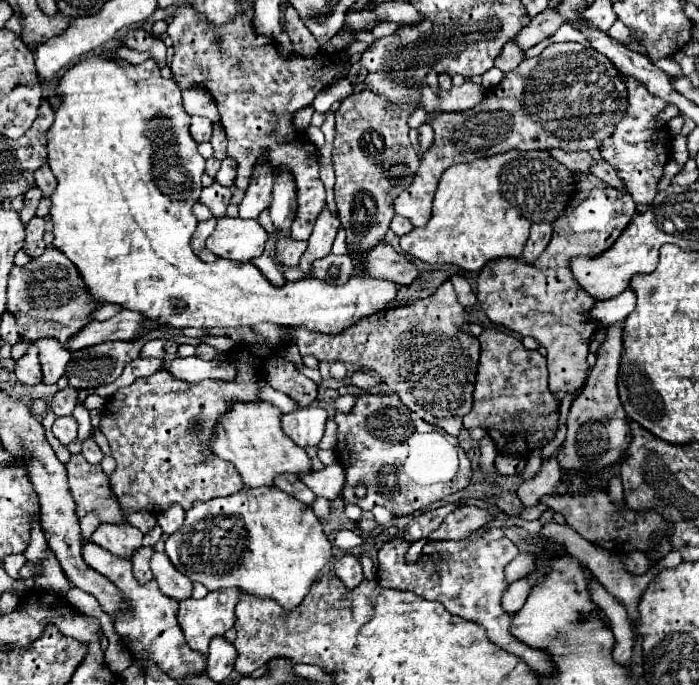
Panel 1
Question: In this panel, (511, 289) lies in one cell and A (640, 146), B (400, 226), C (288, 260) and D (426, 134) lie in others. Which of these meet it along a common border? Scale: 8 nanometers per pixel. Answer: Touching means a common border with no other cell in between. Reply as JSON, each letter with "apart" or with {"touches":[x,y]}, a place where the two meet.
{"A":{"touches":[631,196]},"B":"apart","C":"apart","D":"apart"}

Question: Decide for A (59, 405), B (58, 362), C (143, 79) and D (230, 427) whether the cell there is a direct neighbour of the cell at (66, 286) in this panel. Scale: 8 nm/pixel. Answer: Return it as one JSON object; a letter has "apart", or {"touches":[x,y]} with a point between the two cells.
{"A":"apart","B":{"touches":[48,338]},"C":{"touches":[78,273]},"D":"apart"}

